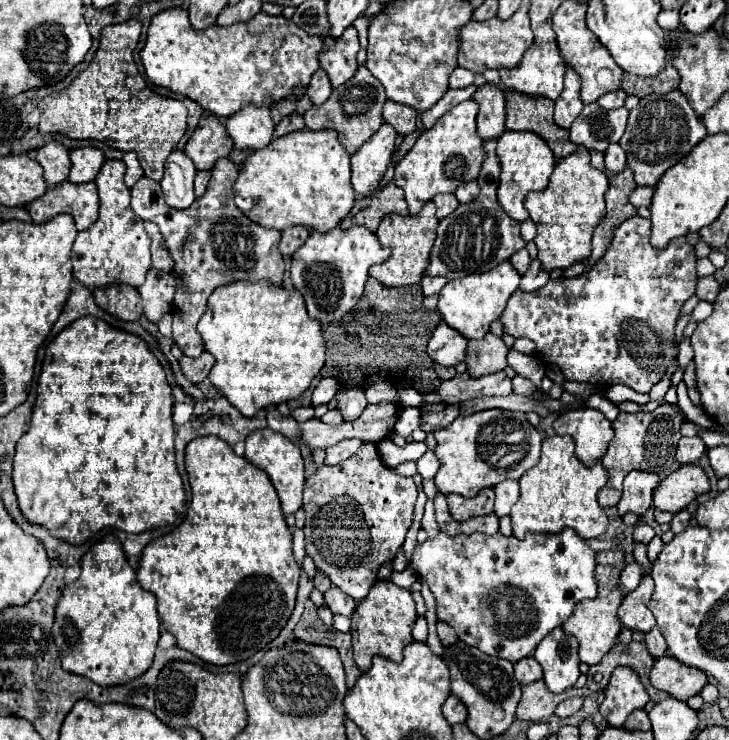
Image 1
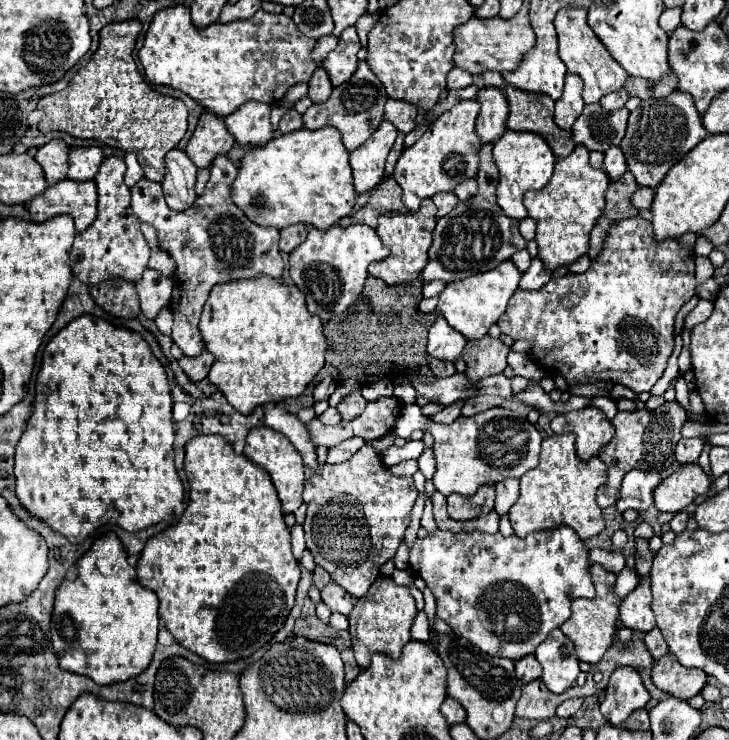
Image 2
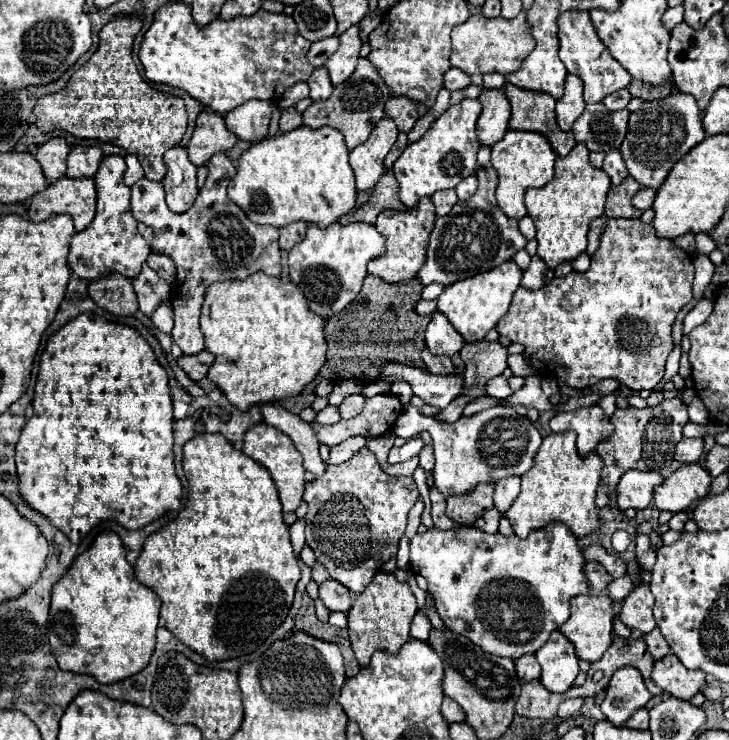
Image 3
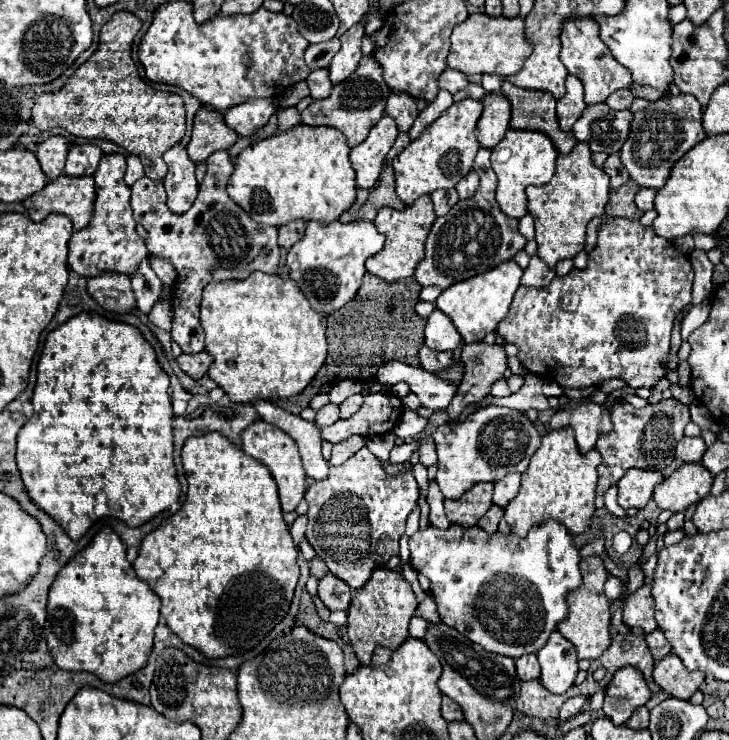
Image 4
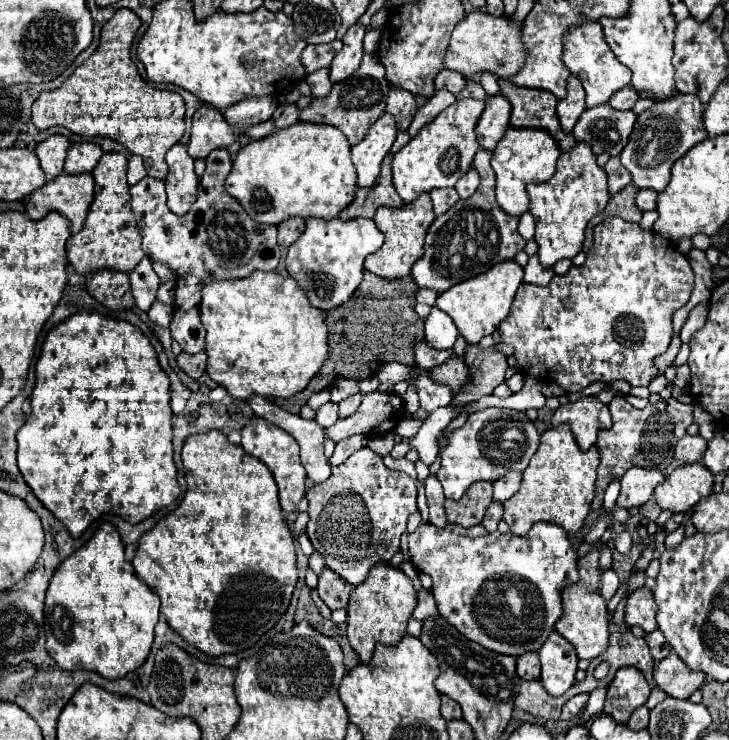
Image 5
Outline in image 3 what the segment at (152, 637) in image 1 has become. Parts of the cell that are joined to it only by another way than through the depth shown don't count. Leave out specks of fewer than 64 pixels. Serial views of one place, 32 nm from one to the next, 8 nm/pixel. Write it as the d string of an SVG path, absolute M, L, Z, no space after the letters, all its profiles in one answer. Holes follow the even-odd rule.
M106 530L72 562L52 590L48 618L52 654L62 670L92 674L102 684L120 682L146 668L156 644L158 610L160 598L136 580L122 540Z

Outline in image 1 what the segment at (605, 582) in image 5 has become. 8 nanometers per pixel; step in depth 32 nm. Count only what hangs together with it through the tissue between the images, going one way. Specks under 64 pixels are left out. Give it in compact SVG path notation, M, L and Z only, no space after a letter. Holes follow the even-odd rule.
M636 562L624 566L622 576L620 576L620 590L622 590L622 594L632 592L640 584L640 578L642 578L642 570L640 570L640 566Z

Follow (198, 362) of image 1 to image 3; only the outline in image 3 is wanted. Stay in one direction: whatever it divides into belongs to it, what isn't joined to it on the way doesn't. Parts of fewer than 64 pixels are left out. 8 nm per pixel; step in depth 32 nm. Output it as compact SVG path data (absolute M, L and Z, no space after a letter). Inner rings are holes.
M202 350L200 354L196 356L188 356L188 354L182 354L178 358L178 366L192 378L192 380L202 380L206 374L208 374L208 368L212 366L212 360L214 356L208 354L206 350Z

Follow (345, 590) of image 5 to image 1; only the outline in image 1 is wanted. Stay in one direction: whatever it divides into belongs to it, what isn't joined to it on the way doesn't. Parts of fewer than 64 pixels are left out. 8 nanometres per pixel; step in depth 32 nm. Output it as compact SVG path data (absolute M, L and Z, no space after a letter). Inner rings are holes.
M330 586L330 590L324 592L324 600L326 600L326 606L334 614L342 614L342 616L350 616L356 608L356 600L352 600L348 594L340 592L340 588L336 588L336 586Z

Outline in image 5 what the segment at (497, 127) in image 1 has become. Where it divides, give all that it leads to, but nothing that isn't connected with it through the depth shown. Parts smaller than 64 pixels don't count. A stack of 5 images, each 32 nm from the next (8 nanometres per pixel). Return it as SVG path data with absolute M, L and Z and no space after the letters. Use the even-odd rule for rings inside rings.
M486 96L486 110L476 124L476 136L482 150L492 152L508 130L510 102L504 96Z

